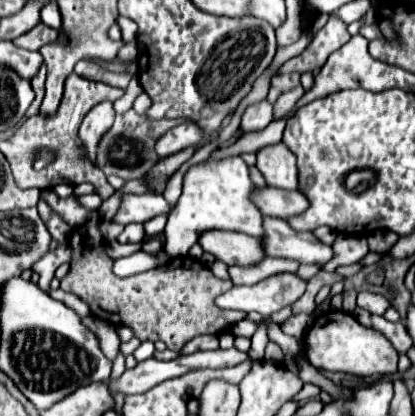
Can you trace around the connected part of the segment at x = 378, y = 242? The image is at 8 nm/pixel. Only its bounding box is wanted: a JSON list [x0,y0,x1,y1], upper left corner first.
[369,230,399,252]

